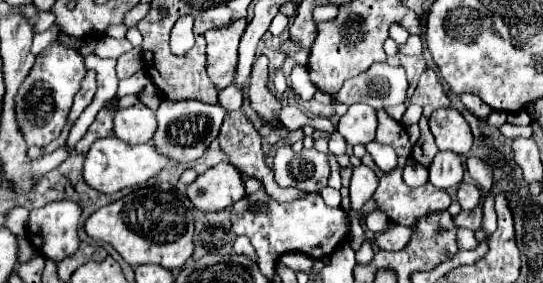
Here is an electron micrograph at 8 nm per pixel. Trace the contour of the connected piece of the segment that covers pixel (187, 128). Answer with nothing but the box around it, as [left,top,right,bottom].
[154,98,226,162]

